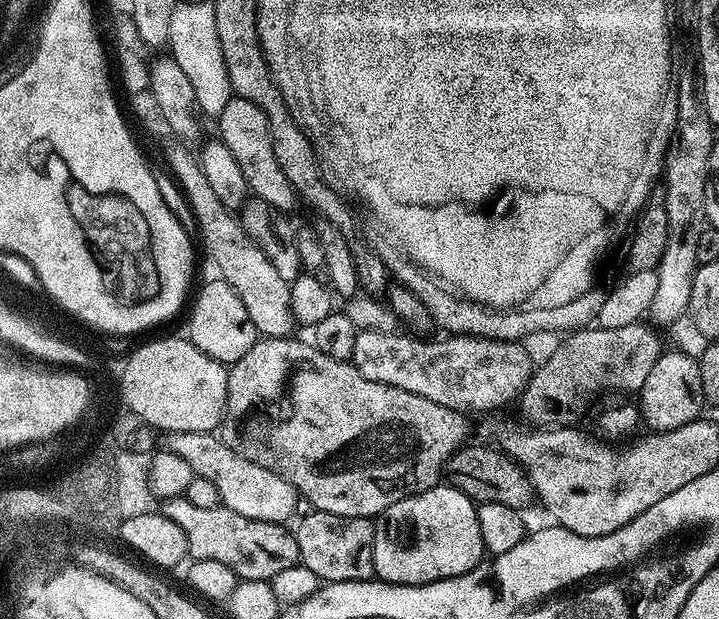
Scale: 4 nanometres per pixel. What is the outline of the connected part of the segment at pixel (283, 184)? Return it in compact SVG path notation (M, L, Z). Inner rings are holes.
M232 96L230 102L222 109L218 118L220 132L218 139L234 154L238 167L242 169L242 178L246 178L248 191L255 199L264 200L276 210L287 210L298 197L292 191L290 182L286 182L286 174L282 174L282 166L278 166L278 158L274 158L274 146L270 142L268 116L254 106L254 102L246 102L246 98Z

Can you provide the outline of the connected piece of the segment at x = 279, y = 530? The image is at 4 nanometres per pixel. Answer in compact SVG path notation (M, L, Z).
M183 498L163 501L162 511L166 518L182 526L182 534L186 534L188 543L188 556L192 560L222 562L222 566L230 566L240 580L270 582L274 574L300 563L296 537L289 529L287 532L284 524L246 518L223 506L202 510Z

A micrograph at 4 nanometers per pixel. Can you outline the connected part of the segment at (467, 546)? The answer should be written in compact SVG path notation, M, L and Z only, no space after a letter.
M441 482L436 487L394 502L375 521L374 570L387 584L433 584L474 570L485 559L484 539L476 517L477 505L462 490Z

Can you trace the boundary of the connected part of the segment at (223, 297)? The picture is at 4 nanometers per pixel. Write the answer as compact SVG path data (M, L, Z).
M215 278L196 296L192 304L192 313L188 316L187 339L202 354L214 358L219 364L231 366L254 346L258 333L254 322L250 322L250 314L246 314L246 306L242 306L242 298L238 298L235 290L222 278Z

